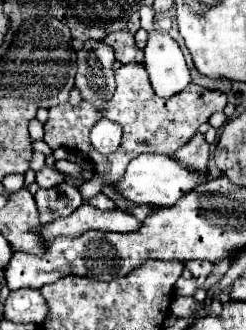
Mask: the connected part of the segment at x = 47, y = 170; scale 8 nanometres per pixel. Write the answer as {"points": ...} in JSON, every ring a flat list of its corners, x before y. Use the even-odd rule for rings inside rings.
{"points":[[44,167,42,171,36,173,36,183,38,183,42,189,50,189,50,187,62,183,64,179,66,179,66,175,60,173,60,171,56,171,54,167]]}

